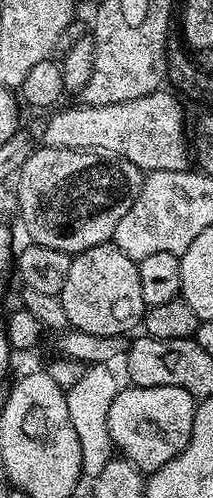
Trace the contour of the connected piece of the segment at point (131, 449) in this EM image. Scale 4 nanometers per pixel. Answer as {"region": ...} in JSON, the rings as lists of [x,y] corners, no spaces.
{"region":[[[176,385],[123,386],[107,413],[107,429],[113,450],[143,473],[168,465],[168,461],[176,458],[192,437],[195,406],[194,395],[176,389]]]}

